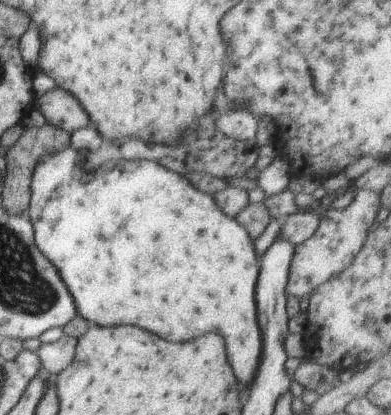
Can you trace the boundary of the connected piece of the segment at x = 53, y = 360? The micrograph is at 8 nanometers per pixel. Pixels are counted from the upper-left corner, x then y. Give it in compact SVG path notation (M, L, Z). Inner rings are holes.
M63 335L53 343L43 343L37 353L42 364L41 369L49 376L56 377L72 362L76 353L78 339Z

